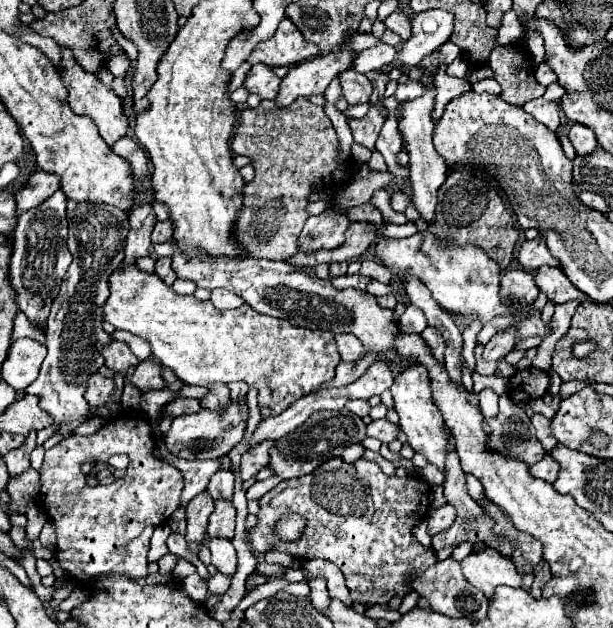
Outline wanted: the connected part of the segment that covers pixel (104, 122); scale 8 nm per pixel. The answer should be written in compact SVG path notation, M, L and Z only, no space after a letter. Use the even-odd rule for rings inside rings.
M61 47L63 49L63 67L65 67L65 73L63 73L63 83L65 83L65 89L69 91L69 105L73 109L73 113L77 115L87 115L93 119L93 123L97 125L99 129L99 135L105 139L107 145L113 147L113 143L119 139L119 137L125 137L127 135L127 129L129 129L129 123L127 123L127 115L123 113L123 99L117 97L111 89L107 89L97 75L93 73L87 73L81 69L81 65L77 65L77 61L73 61L73 53L69 53L67 47Z

